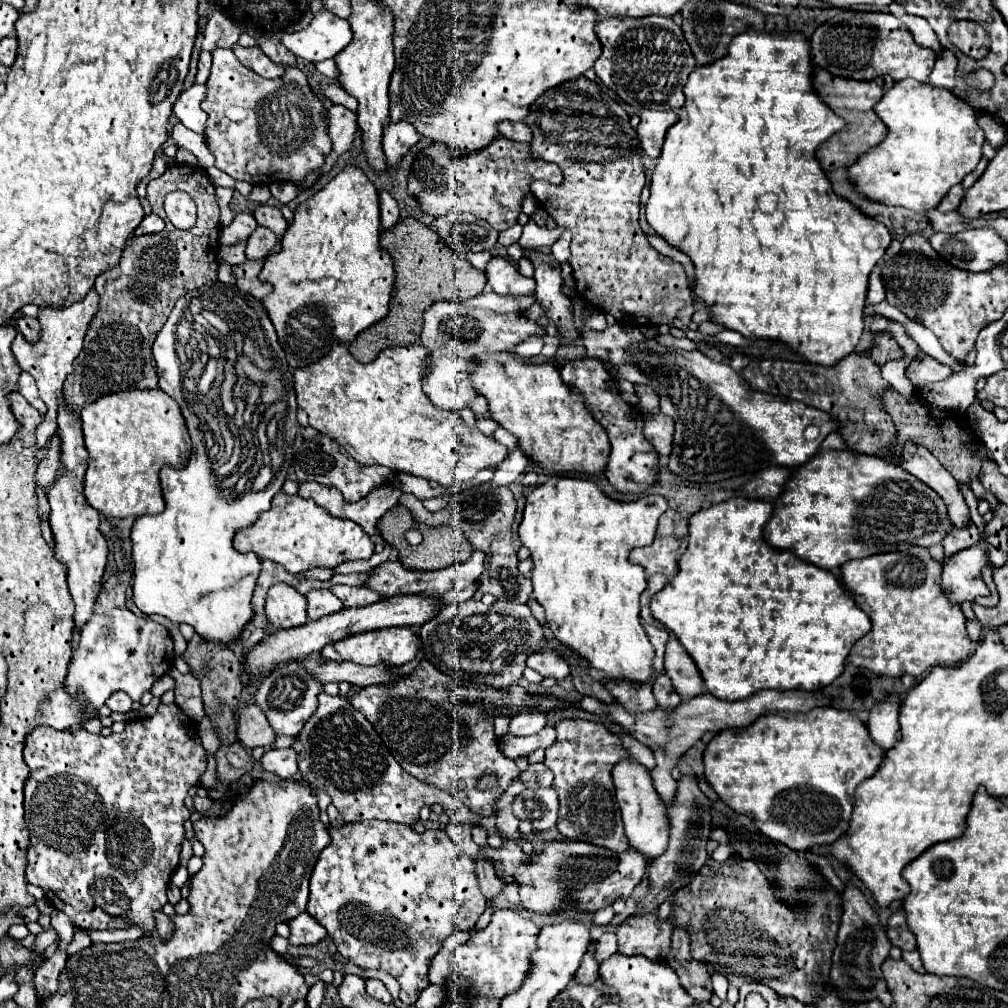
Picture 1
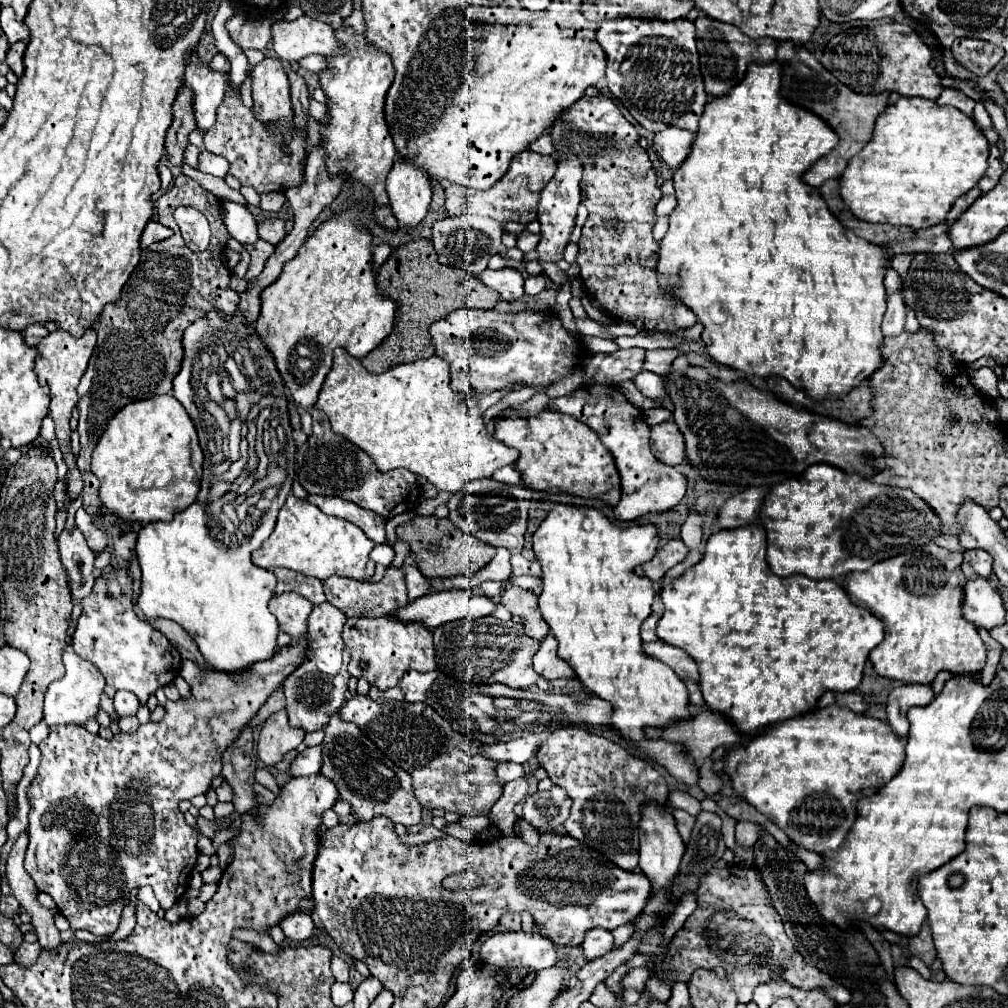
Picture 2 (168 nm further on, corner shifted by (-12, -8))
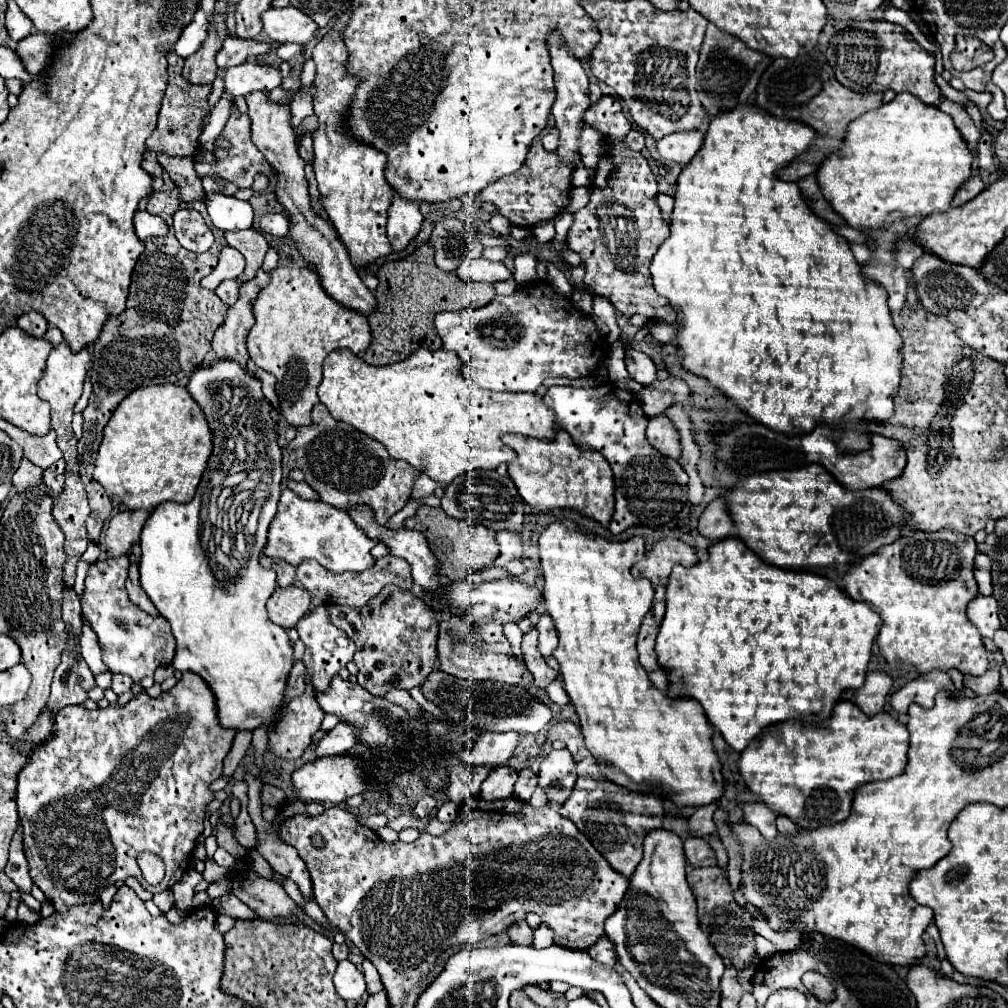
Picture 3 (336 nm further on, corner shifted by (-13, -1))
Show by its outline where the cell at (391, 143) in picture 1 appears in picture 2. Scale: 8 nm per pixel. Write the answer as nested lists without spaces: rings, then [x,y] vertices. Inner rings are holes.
[[[397,159],[389,171],[387,195],[399,227],[417,227],[431,203],[431,181],[421,169],[413,169],[411,161]]]

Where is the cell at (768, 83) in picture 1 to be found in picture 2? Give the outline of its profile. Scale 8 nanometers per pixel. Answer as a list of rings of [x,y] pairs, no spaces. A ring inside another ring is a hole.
[[[755,63],[753,67],[749,67],[749,75],[745,75],[745,79],[737,85],[737,89],[733,89],[725,99],[713,99],[711,103],[707,103],[705,115],[699,121],[699,131],[693,143],[693,151],[689,153],[689,159],[685,159],[685,163],[673,173],[675,195],[679,203],[671,213],[669,231],[659,243],[661,249],[659,249],[657,273],[663,291],[671,293],[677,301],[687,305],[697,315],[697,321],[703,323],[701,339],[705,343],[707,355],[715,363],[743,371],[745,375],[783,377],[793,387],[803,389],[813,401],[823,401],[849,393],[853,387],[859,387],[863,379],[869,379],[885,361],[881,353],[883,347],[881,321],[887,309],[883,275],[885,267],[891,263],[891,255],[885,253],[879,245],[867,243],[865,239],[857,239],[853,231],[843,229],[841,223],[825,207],[825,201],[821,199],[819,191],[801,181],[807,167],[811,167],[821,155],[827,155],[837,145],[837,135],[833,135],[833,131],[829,131],[829,127],[825,127],[825,123],[817,119],[817,115],[809,115],[809,111],[801,111],[799,107],[789,107],[789,103],[785,103],[777,95],[777,87],[781,87],[781,67],[777,67],[777,63],[771,65]]]

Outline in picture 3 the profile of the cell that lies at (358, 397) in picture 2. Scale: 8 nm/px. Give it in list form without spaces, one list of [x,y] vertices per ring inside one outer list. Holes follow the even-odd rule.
[[[348,348],[334,350],[324,360],[324,378],[318,386],[320,402],[334,420],[346,422],[356,430],[382,442],[394,460],[406,460],[432,480],[448,486],[456,476],[468,470],[492,470],[498,464],[514,460],[516,452],[502,444],[500,436],[516,432],[538,440],[554,438],[554,412],[544,400],[530,392],[496,392],[486,390],[468,380],[460,368],[460,356],[446,350],[420,348],[402,362],[390,366],[370,366]]]

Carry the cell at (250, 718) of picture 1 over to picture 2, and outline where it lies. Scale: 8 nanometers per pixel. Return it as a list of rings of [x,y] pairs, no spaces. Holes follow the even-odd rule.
[[[279,709],[273,713],[261,729],[257,741],[257,755],[265,765],[277,765],[285,753],[293,751],[305,737],[305,729],[291,727],[287,721],[287,711]]]

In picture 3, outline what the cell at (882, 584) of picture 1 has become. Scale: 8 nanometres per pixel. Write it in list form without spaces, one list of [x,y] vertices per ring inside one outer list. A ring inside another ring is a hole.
[[[948,528],[936,532],[910,532],[902,540],[880,548],[874,556],[868,556],[860,564],[848,568],[844,576],[846,594],[852,600],[862,600],[870,604],[884,620],[884,626],[876,638],[880,654],[892,668],[902,668],[906,672],[928,674],[930,670],[950,670],[958,668],[962,674],[982,676],[988,668],[986,648],[982,636],[966,616],[966,604],[978,594],[978,586],[972,574],[976,556],[974,538],[962,536]]]

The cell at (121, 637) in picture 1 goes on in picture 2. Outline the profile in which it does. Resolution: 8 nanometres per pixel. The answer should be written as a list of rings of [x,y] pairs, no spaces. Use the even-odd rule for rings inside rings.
[[[127,569],[109,571],[97,577],[93,591],[81,603],[83,613],[71,645],[81,659],[87,659],[101,669],[107,685],[127,689],[135,693],[141,703],[147,703],[147,697],[155,693],[157,687],[165,687],[175,679],[181,667],[181,655],[163,633],[135,615],[131,597],[133,589]]]

